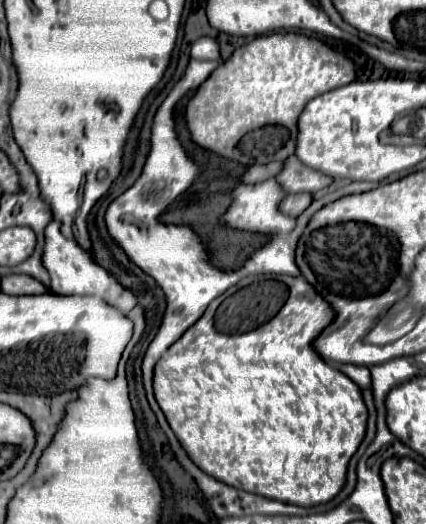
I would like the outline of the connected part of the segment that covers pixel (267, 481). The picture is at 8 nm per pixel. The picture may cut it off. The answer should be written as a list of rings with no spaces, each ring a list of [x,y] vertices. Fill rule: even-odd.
[[[290,277],[286,283],[290,283],[290,299],[286,299],[274,319],[262,323],[258,331],[248,329],[240,309],[234,309],[234,305],[228,309],[228,299],[232,297],[226,295],[220,303],[216,321],[212,303],[202,319],[164,351],[154,367],[152,385],[156,403],[164,411],[170,429],[202,471],[242,491],[310,507],[328,503],[344,487],[348,461],[364,439],[366,405],[356,383],[320,359],[312,347],[322,327],[334,319],[332,307],[302,277]],[[214,323],[222,333],[232,335],[218,335]]]

